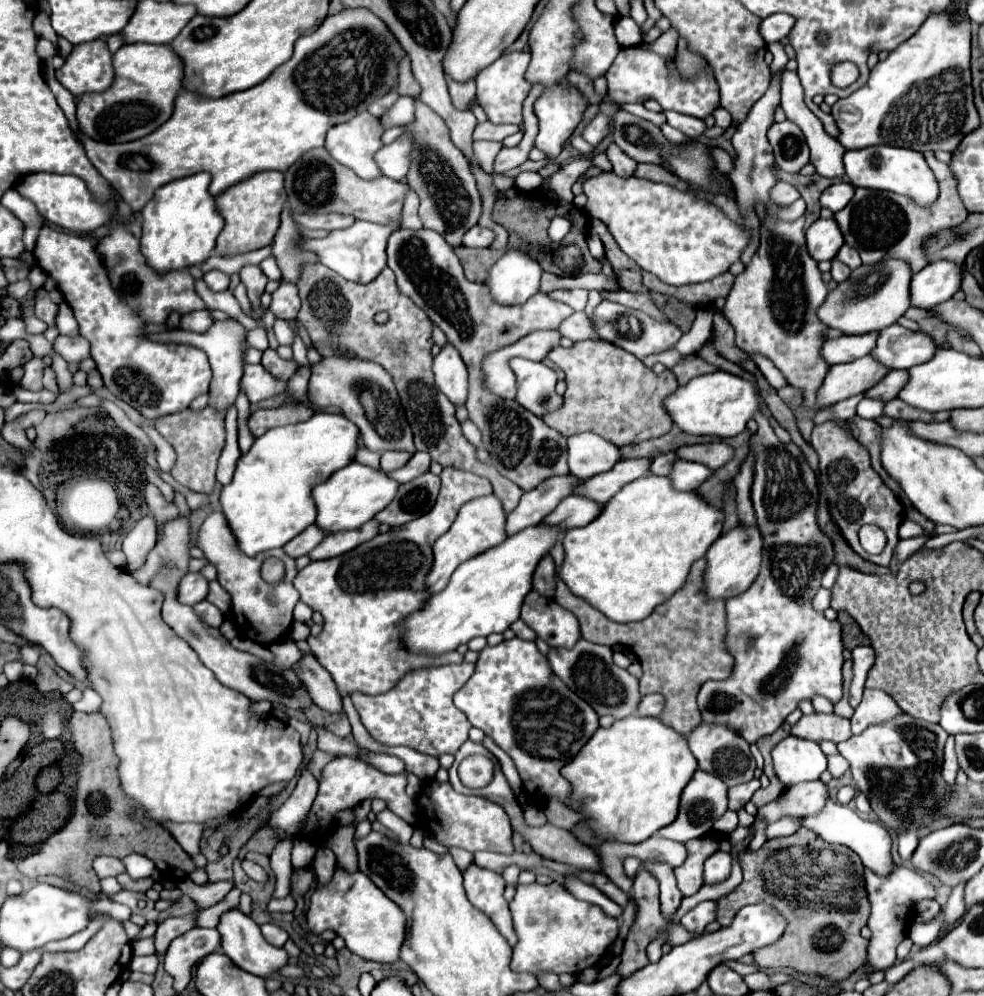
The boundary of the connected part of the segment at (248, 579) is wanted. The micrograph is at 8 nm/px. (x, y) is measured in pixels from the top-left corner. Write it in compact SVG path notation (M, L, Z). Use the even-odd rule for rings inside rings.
M212 512L204 520L204 524L198 532L196 546L200 546L206 554L206 558L218 568L218 582L232 596L232 614L234 614L234 622L238 626L240 636L268 646L288 635L288 630L294 621L293 610L298 602L298 592L294 590L292 584L294 576L298 574L298 568L296 568L296 560L292 556L288 556L282 548L270 550L270 552L260 552L252 558L242 554L242 550L238 548L236 536L232 534L232 528L226 522L222 512ZM268 556L276 556L282 560L285 566L282 584L268 584L260 578L260 564Z

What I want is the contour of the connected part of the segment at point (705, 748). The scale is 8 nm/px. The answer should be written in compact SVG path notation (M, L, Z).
M702 722L698 726L698 730L694 730L690 736L688 736L688 746L692 750L692 754L696 756L698 760L698 766L708 772L708 774L714 774L718 776L722 782L726 782L728 788L732 786L738 786L738 784L744 784L748 780L754 778L754 770L756 770L756 760L754 756L750 754L750 746L748 742L734 734L732 730L726 730L726 726L714 726L714 724L706 724Z

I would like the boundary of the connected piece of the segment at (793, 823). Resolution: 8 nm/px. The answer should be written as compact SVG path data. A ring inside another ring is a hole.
M784 816L776 822L772 822L766 830L768 838L774 838L774 836L788 836L788 834L794 834L800 830L800 818L794 818L794 816Z

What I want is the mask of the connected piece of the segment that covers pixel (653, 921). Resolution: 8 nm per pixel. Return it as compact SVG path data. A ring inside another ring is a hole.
M648 870L638 872L636 878L634 878L634 888L632 888L632 898L634 898L636 904L638 904L638 916L636 916L634 926L630 928L628 938L624 940L624 950L622 950L622 956L620 956L622 962L620 962L618 968L616 968L616 972L620 974L620 978L628 978L628 976L632 976L636 970L640 970L640 968L644 968L644 966L648 964L646 946L648 946L652 940L664 936L664 940L666 940L670 946L676 946L676 944L684 944L684 942L688 942L690 938L694 938L680 923L673 924L666 922L666 920L662 918L658 896L660 896L658 880L656 880Z

